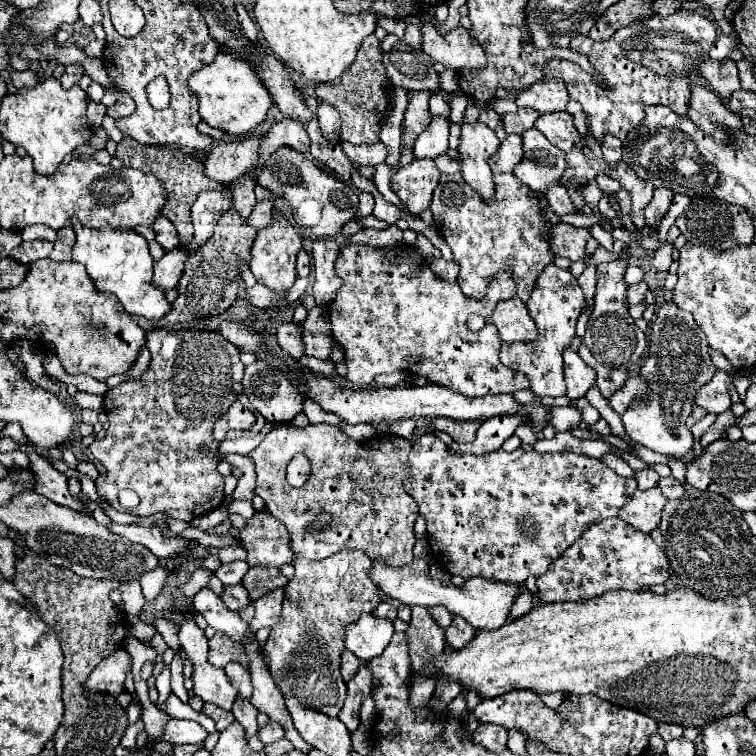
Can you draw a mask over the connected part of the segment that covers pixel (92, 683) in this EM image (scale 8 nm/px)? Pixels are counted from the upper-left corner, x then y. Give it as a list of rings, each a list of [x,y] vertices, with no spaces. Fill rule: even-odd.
[[[125,648],[115,650],[111,656],[103,658],[99,666],[87,676],[85,692],[87,694],[111,694],[119,696],[123,692],[125,672],[131,668],[131,656]]]

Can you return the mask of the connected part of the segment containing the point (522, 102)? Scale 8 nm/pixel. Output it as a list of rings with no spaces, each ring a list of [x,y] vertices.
[[[543,78],[533,86],[529,86],[527,90],[521,90],[515,98],[515,104],[521,108],[529,106],[545,114],[545,112],[565,110],[567,100],[569,96],[561,78]]]

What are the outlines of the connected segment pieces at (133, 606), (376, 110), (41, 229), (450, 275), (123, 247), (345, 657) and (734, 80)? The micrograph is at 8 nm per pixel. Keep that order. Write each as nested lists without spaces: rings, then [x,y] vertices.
[[[121,580],[119,592],[121,592],[121,598],[125,602],[125,612],[129,616],[137,616],[137,614],[143,612],[145,598],[143,598],[143,592],[141,592],[139,582],[125,582],[125,580]]]
[[[375,34],[367,36],[363,40],[363,46],[351,66],[343,70],[343,74],[331,82],[323,82],[315,86],[315,96],[331,106],[335,106],[341,114],[341,138],[351,144],[371,144],[379,142],[379,128],[383,120],[389,114],[391,94],[387,88],[387,76],[383,70],[383,54],[381,54],[381,42],[375,38]]]
[[[29,226],[27,230],[21,232],[23,240],[49,240],[53,242],[55,240],[55,232],[49,228],[49,226]]]
[[[443,258],[439,260],[433,260],[431,262],[431,270],[443,278],[443,280],[449,280],[449,282],[455,282],[457,280],[457,274],[459,274],[459,262],[451,260],[451,262],[445,262]]]
[[[73,218],[71,224],[77,234],[73,260],[87,268],[87,274],[95,282],[97,290],[115,294],[125,312],[131,316],[159,320],[171,310],[163,288],[153,284],[153,258],[149,254],[147,240],[141,234],[137,234],[133,228],[85,228],[77,218]]]
[[[343,650],[341,652],[341,678],[345,680],[345,682],[349,682],[353,676],[355,676],[355,670],[361,666],[363,662],[359,660],[359,658],[355,658],[349,650]]]
[[[729,58],[723,62],[709,62],[709,66],[703,68],[701,72],[707,78],[711,90],[715,90],[715,94],[719,94],[723,100],[727,100],[733,92],[741,90],[737,66]]]

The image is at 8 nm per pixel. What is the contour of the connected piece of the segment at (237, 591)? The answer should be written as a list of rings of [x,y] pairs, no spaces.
[[[237,584],[237,586],[225,586],[225,590],[223,590],[223,594],[221,594],[221,600],[225,602],[225,606],[227,606],[229,610],[235,610],[235,612],[251,602],[251,600],[247,598],[247,590],[243,590],[241,584]]]

